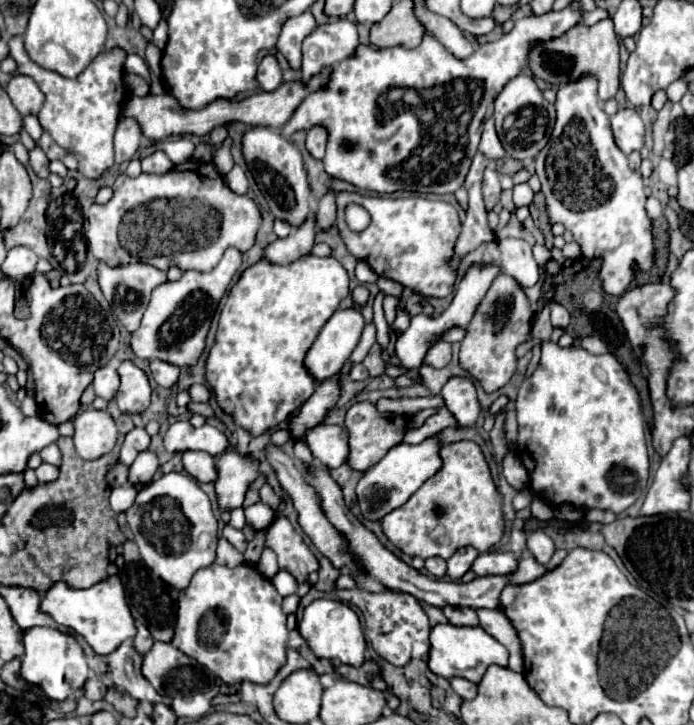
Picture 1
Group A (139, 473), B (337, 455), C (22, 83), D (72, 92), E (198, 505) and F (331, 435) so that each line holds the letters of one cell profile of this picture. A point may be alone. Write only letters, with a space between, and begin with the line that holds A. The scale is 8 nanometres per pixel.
A
B F
C
D
E

